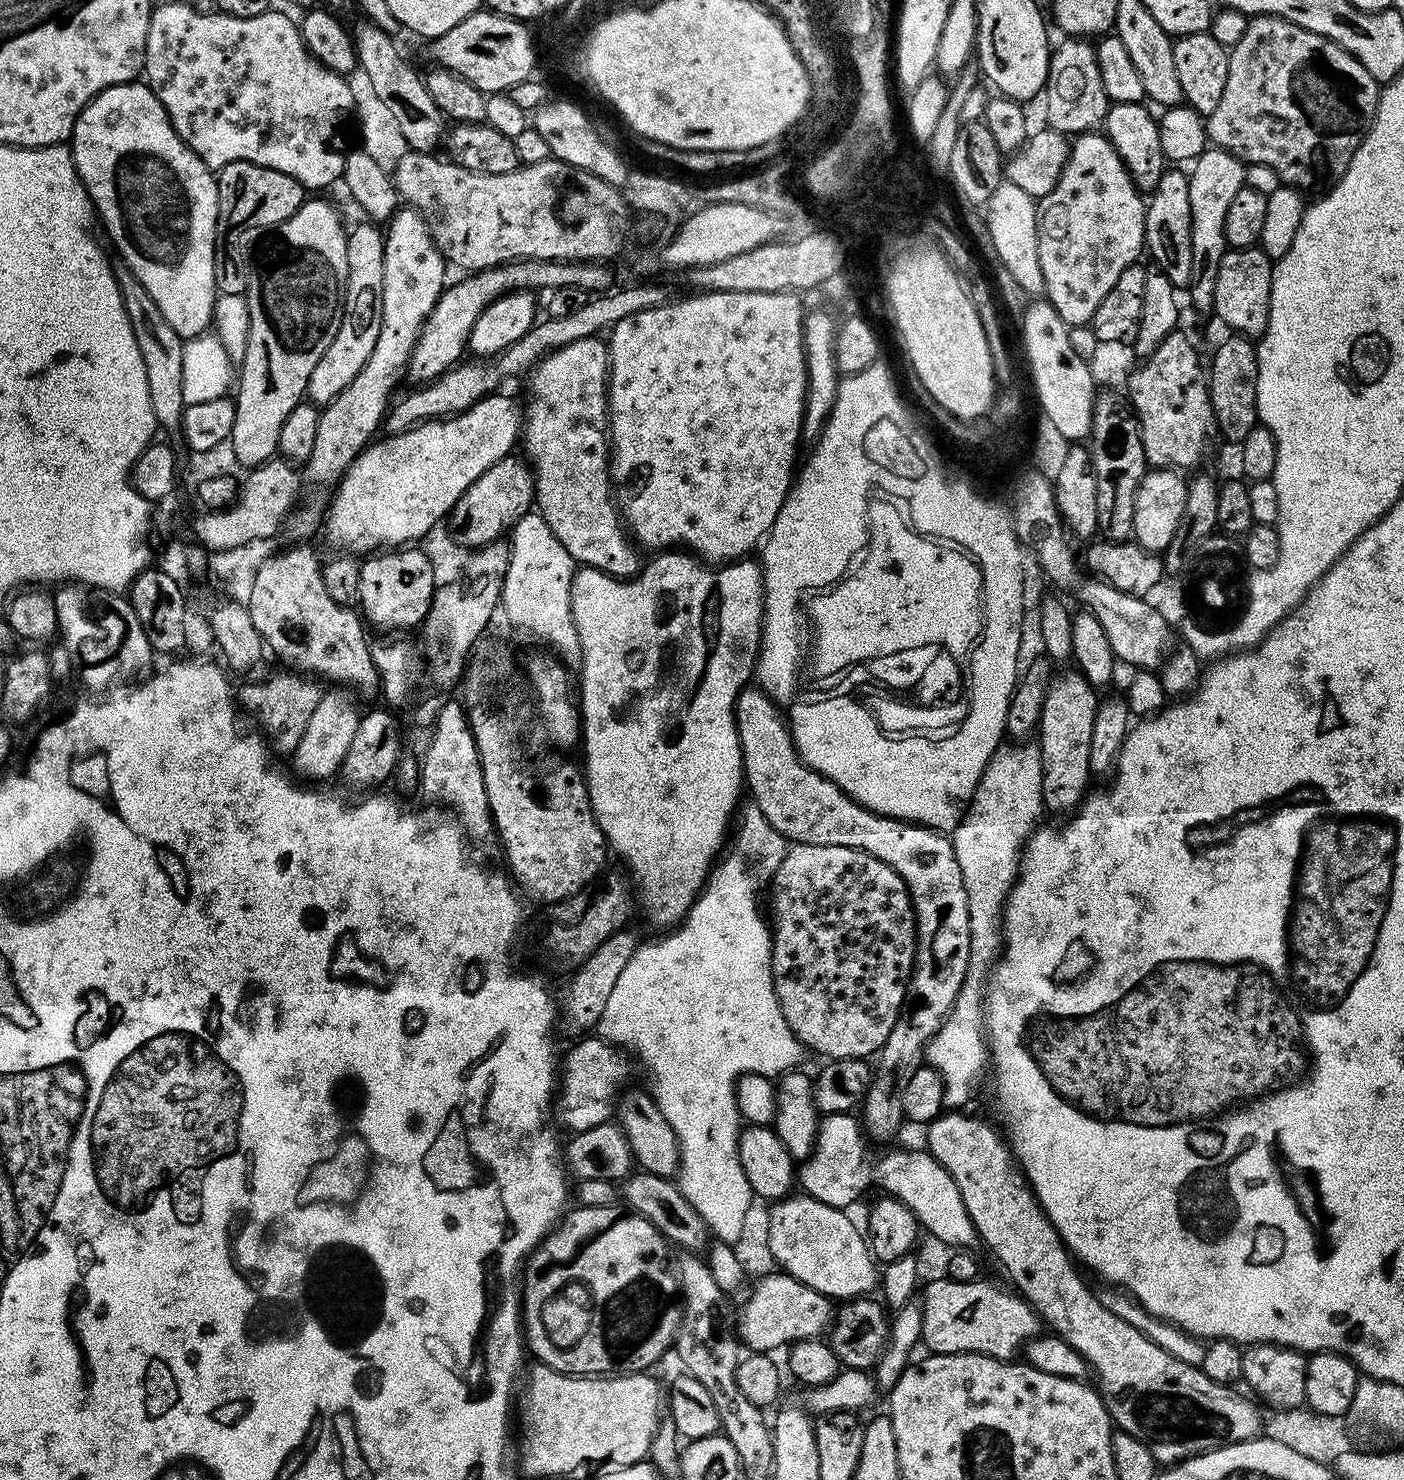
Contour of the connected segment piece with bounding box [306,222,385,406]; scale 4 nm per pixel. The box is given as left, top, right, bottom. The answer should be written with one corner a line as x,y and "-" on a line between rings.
365,222
356,229
348,232
348,245
346,246
346,258
348,259
348,289
344,299
344,317
338,326
338,334
334,334
334,342
318,358
318,366
314,366
314,374
310,374
310,382
306,393
307,399
317,406
330,403
366,366
370,354
374,354
374,342
378,342
378,330
382,330
382,282
384,281
384,238
385,233
376,229
375,223

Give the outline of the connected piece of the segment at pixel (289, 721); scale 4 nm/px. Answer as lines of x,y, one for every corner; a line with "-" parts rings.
284,671
288,672
276,672
273,676
265,675
263,677
265,680
261,684
244,682
244,685
238,688
238,704
243,711
245,708
246,711
256,715
263,735
267,737
271,747
277,753
280,751
291,754
295,752
298,742
302,742
302,734
306,734
306,726
314,715
314,709
318,706
322,688
315,684
315,682
317,683
315,679
309,678
299,671

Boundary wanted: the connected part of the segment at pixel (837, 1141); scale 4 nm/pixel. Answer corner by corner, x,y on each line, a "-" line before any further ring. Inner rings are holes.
847,1112
827,1113
816,1125
816,1138
812,1141
812,1151
803,1157
798,1168
798,1184
803,1195
813,1196
826,1206
841,1210
851,1209
851,1204
859,1198
862,1186
870,1178
868,1152
864,1149
866,1136
857,1117

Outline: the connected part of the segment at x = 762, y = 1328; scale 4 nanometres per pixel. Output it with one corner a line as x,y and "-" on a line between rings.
779,1275
758,1281
740,1308
740,1321
735,1331
743,1347
756,1354
768,1354
773,1351
771,1348
783,1349
795,1341
819,1337
820,1331
829,1327
834,1316
833,1301
829,1297
798,1282
792,1276

